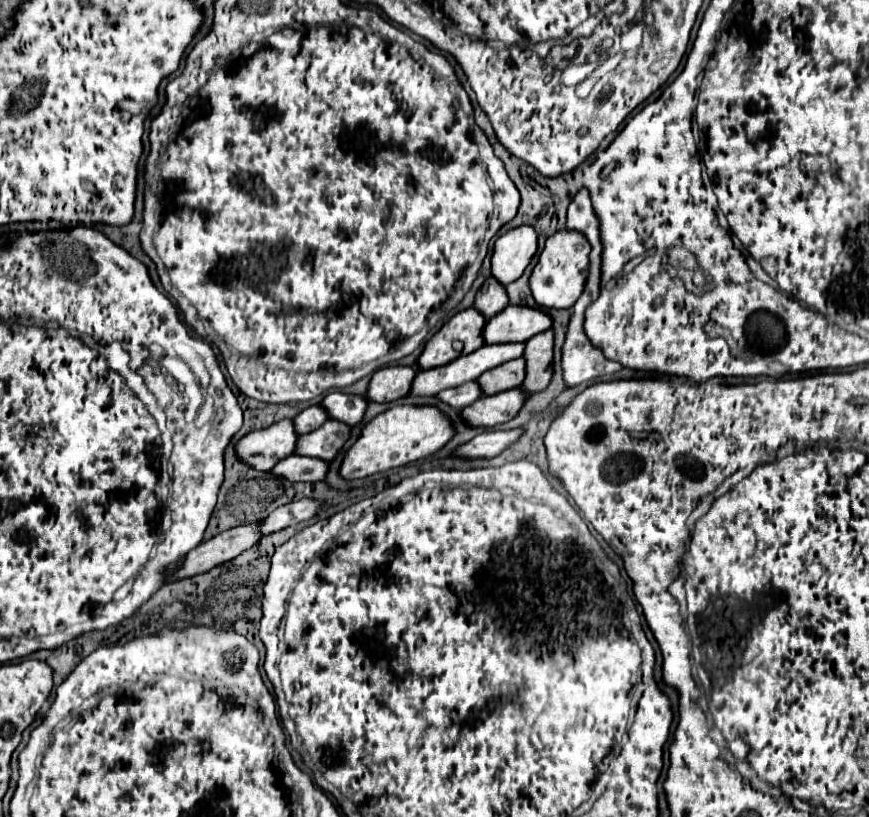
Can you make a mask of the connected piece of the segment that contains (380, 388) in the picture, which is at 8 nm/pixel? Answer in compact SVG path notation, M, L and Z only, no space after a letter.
M402 365L382 367L372 375L366 397L378 403L390 403L400 397L406 397L410 393L414 375L416 371L412 367L402 367Z

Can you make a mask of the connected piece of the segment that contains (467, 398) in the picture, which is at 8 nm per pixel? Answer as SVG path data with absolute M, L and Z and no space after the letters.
M470 381L470 383L464 383L460 387L452 387L452 389L440 391L438 399L448 403L448 405L452 405L452 407L456 407L456 409L464 409L470 403L474 403L480 395L482 395L482 389L478 387L478 383Z

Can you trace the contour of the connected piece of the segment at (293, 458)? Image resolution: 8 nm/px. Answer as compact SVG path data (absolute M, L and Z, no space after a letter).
M290 455L278 463L278 467L272 469L274 475L284 477L288 481L322 481L326 479L330 469L330 463L324 459L310 459L302 455Z

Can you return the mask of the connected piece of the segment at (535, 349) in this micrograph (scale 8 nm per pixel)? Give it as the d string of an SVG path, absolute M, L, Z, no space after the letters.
M554 329L542 331L526 341L526 379L522 389L530 393L544 391L552 381L552 361L554 361Z

